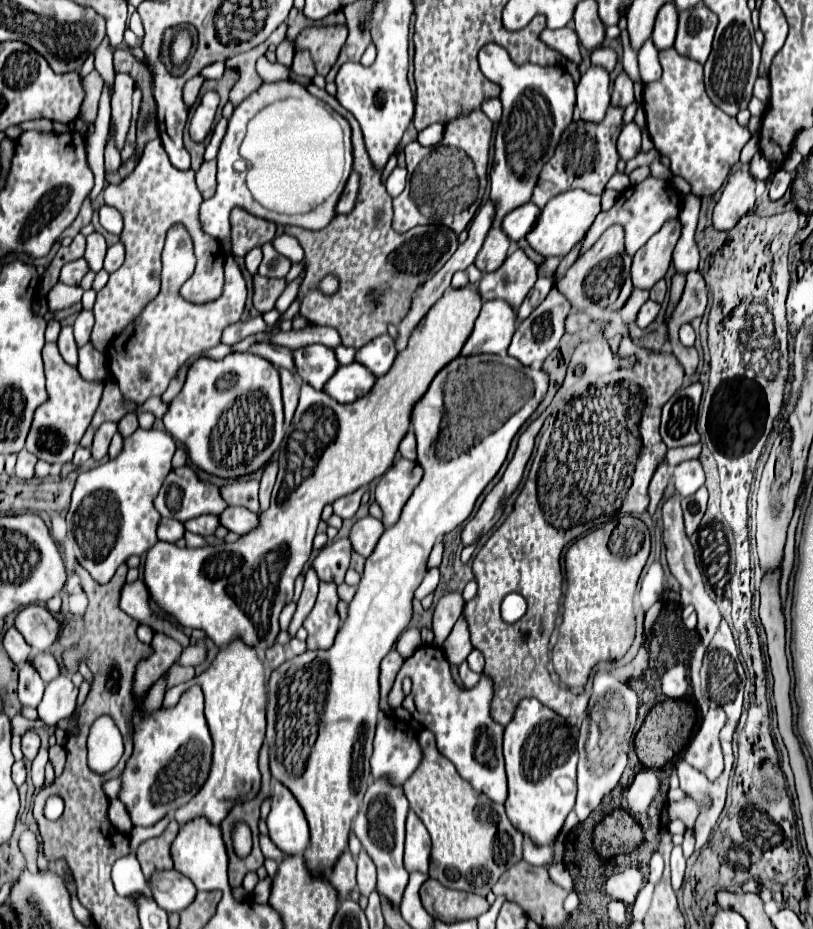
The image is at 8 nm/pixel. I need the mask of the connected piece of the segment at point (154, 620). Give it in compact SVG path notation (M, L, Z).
M136 580L134 584L124 584L120 608L126 614L130 614L134 620L138 620L140 624L152 626L154 632L164 632L164 634L172 636L174 640L178 640L182 644L183 648L190 645L189 637L182 632L182 628L176 622L172 622L168 616L164 616L162 612L156 612L150 606L150 594L142 580Z

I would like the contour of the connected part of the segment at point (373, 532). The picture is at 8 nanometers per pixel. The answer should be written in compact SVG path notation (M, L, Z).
M366 516L366 518L358 520L352 526L352 532L350 532L354 552L368 558L372 554L372 550L376 548L382 534L384 534L384 524L380 520L376 520L372 516Z

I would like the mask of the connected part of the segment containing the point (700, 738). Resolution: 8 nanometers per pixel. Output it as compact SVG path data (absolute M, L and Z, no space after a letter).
M720 706L710 708L700 724L700 730L696 736L690 740L684 760L692 764L694 768L706 772L710 778L718 778L720 772L724 770L724 760L722 760L722 748L718 734L726 722L726 714Z

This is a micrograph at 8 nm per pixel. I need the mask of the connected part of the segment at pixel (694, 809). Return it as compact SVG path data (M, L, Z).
M686 798L686 800L670 804L668 814L670 814L670 818L680 818L686 824L686 830L692 830L694 820L698 816L698 804L692 798Z

